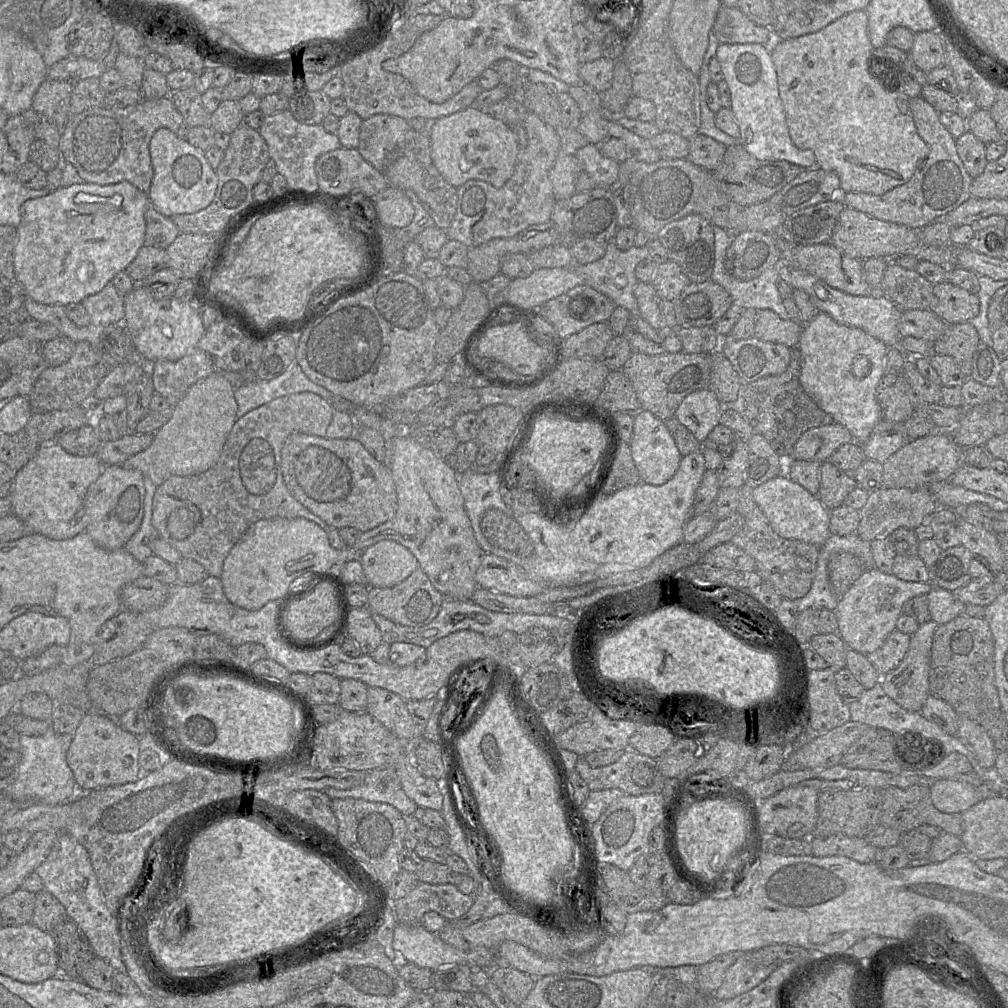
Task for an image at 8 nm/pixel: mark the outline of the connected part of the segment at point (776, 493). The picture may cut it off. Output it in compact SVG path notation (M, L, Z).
M784 462L784 473L766 481L765 483L759 485L758 487L754 488L752 490L752 497L755 501L755 503L757 504L757 506L759 507L759 509L763 512L763 514L766 516L766 518L768 519L772 529L782 538L785 539L794 539L794 540L799 540L799 541L803 541L806 543L810 543L816 546L822 546L827 539L830 537L831 530L830 530L830 511L823 505L823 503L821 502L821 500L818 498L818 496L814 496L811 493L809 493L805 488L803 488L801 485L799 485L798 483L794 482L793 480L791 480L785 473L785 462Z

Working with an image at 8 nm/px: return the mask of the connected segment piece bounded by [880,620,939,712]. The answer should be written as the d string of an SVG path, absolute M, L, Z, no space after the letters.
M932 620L921 624L911 636L910 645L900 665L881 677L880 683L885 693L902 708L911 712L920 712L930 695L929 672L931 649L934 633L939 625Z

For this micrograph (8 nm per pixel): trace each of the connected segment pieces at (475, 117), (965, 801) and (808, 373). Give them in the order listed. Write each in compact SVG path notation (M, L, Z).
M470 106L436 119L429 137L435 167L456 188L469 180L481 180L502 188L515 171L520 147L511 127L480 108Z
M942 779L930 786L930 795L939 811L963 813L994 794L991 794L991 789L984 782L980 786L974 786L960 780Z
M819 312L811 321L802 325L801 336L796 346L801 353L799 381L802 388L821 410L830 414L836 423L848 429L853 441L862 444L881 420L876 390L885 375L885 356L889 347L862 329L840 324L824 312Z

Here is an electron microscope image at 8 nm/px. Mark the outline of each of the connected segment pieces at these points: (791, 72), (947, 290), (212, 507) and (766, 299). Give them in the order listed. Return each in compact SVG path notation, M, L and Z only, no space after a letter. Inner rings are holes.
M865 10L849 12L815 33L774 40L770 45L790 138L797 148L814 152L820 169L838 175L840 193L882 195L908 182L919 162L929 154L929 146L917 132L909 97L897 91L896 86L892 91L886 90L881 82L882 73L871 67L873 54Z
M952 283L935 284L933 295L932 311L948 325L970 322L979 314L978 296Z
M301 392L275 398L237 419L213 467L193 476L171 476L157 487L153 497L152 524L159 537L178 550L182 558L196 561L206 569L209 576L220 578L229 552L257 521L274 517L302 517L316 523L327 533L335 529L294 498L281 471L281 449L285 439L293 433L326 437L333 413L331 404L321 396L313 392Z
M714 226L713 230L715 242L715 263L711 280L722 286L731 296L733 304L741 306L744 310L771 310L783 320L789 319L788 313L783 305L783 299L777 287L777 280L780 276L780 266L769 268L752 280L741 281L735 279L726 269L726 252L732 242L733 234L718 226Z

